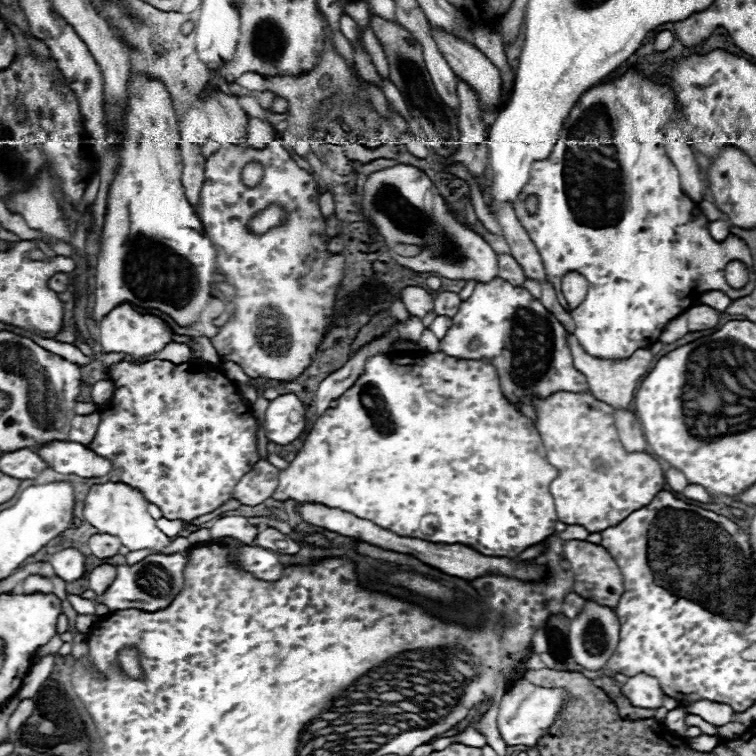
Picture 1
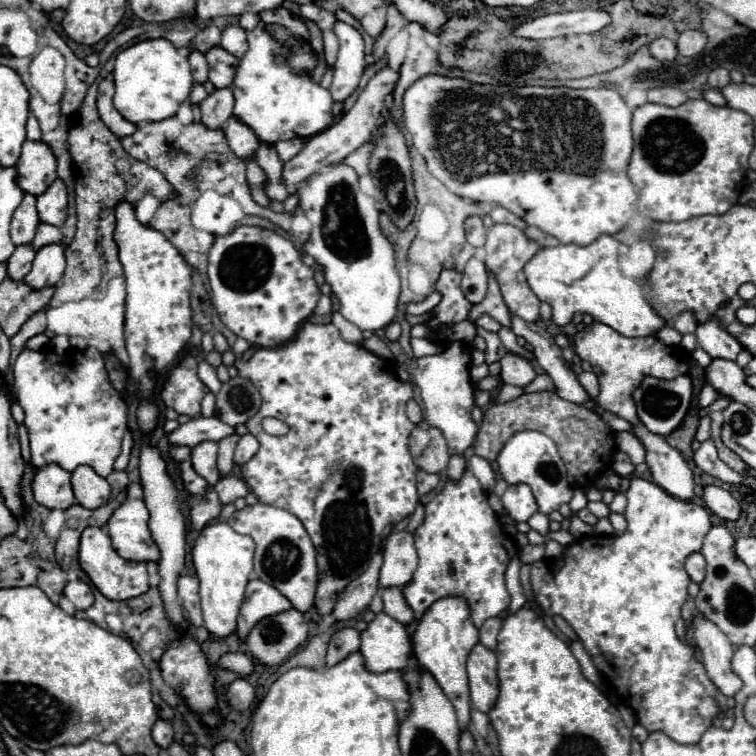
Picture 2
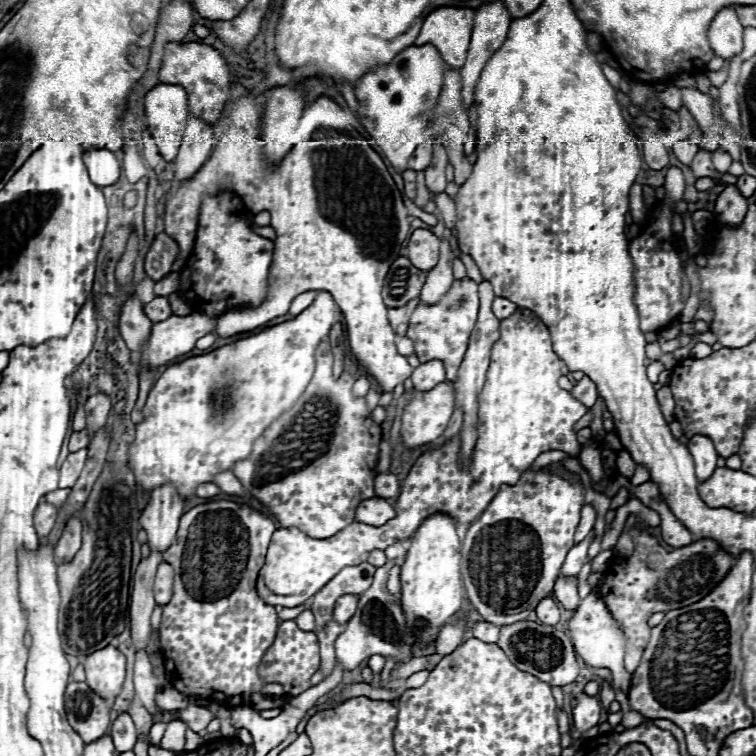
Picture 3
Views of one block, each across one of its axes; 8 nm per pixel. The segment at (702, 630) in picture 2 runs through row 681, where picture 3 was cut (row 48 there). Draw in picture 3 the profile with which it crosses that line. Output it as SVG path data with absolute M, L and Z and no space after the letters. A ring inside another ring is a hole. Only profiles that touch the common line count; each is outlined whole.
M734 6L722 8L712 20L706 34L714 54L724 60L730 60L734 54L738 54L742 50L742 30L744 26L736 16Z

